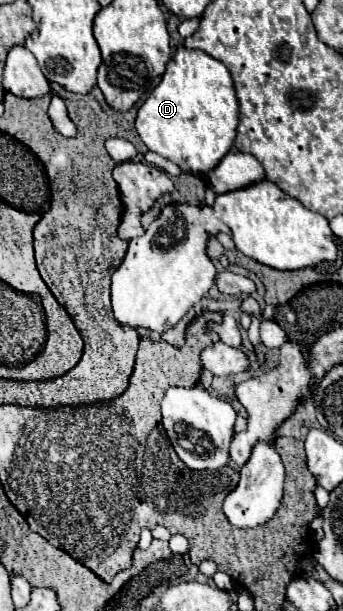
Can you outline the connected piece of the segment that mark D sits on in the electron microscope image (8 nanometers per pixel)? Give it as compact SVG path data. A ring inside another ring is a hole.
M178 44L172 58L168 60L162 82L138 108L136 116L136 130L142 142L148 146L148 150L172 160L184 170L200 174L212 170L222 160L222 156L232 148L236 126L238 126L238 98L230 70L220 60L204 54L202 50L188 50L184 44Z

